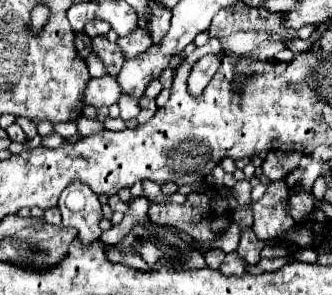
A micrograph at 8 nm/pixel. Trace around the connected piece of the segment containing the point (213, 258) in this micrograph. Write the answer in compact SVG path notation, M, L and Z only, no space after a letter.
M211 249L205 253L205 261L207 261L207 267L211 269L219 269L219 265L223 263L225 259L225 253L221 249Z

